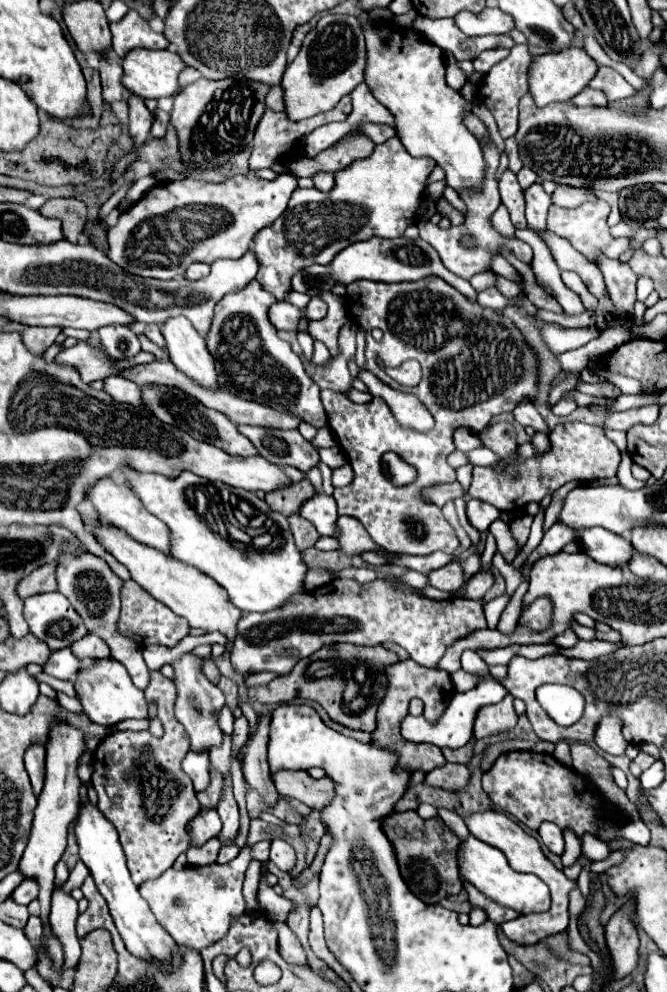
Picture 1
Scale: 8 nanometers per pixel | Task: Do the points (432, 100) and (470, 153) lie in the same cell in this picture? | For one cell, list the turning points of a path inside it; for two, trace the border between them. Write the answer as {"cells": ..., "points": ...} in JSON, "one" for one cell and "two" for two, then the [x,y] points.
{"cells":"one","points":[[455,147]]}

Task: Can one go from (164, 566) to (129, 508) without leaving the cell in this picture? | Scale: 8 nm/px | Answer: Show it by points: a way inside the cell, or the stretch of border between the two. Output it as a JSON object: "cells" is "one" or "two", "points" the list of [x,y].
{"cells":"two","points":[[100,519],[115,525],[118,529],[123,529],[132,539],[139,541],[141,544],[158,549],[164,555],[171,556]]}

